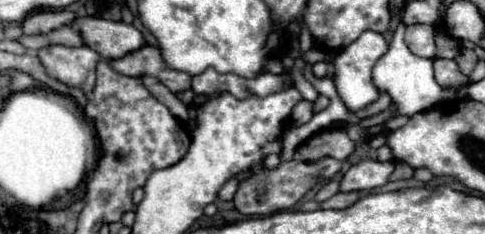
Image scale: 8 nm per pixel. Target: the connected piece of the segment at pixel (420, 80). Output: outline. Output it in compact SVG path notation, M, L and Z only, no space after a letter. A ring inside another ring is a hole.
M399 23L399 27L393 33L393 41L389 45L389 51L379 59L379 63L373 69L373 85L381 93L387 93L391 97L391 105L395 107L395 117L399 117L399 115L413 117L419 111L431 109L439 101L453 101L453 99L457 99L459 91L463 91L467 85L441 87L435 81L435 77L433 77L433 61L435 59L413 55L409 51L409 47L405 45L405 41L403 41L403 33L405 33L405 25Z

